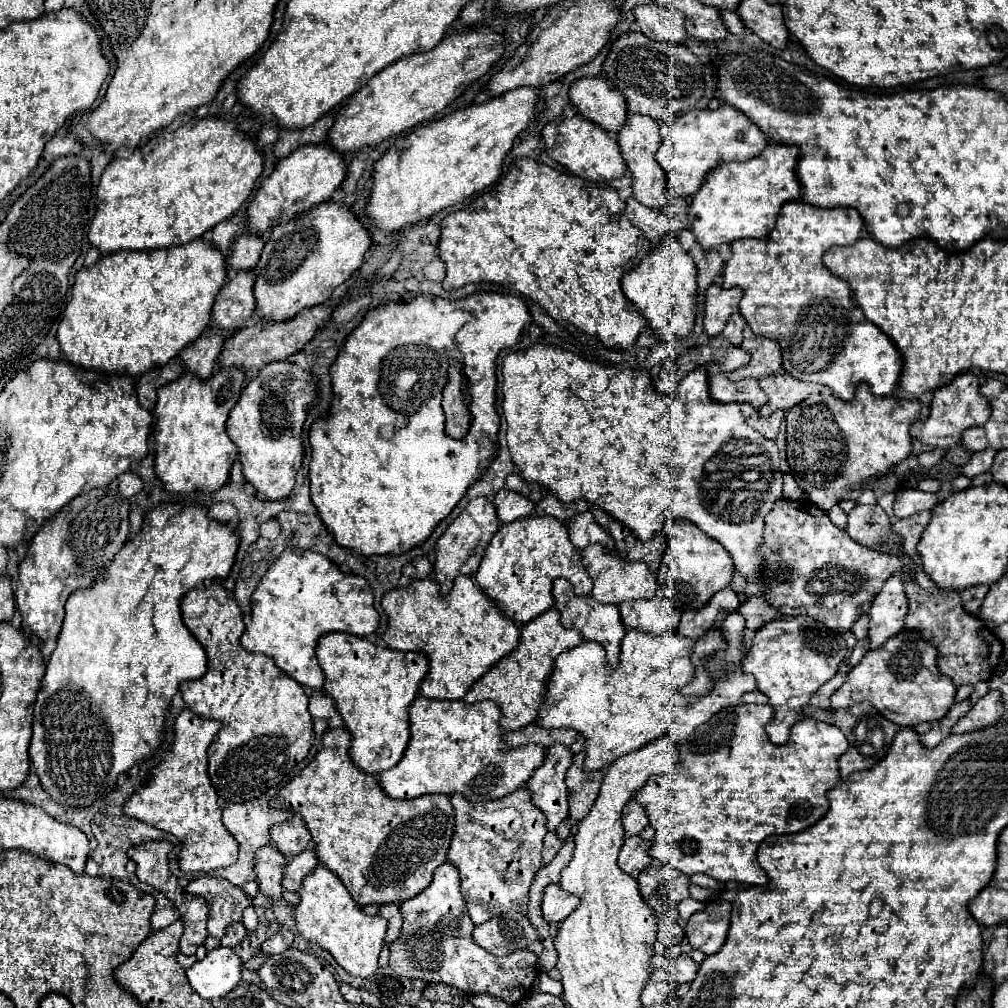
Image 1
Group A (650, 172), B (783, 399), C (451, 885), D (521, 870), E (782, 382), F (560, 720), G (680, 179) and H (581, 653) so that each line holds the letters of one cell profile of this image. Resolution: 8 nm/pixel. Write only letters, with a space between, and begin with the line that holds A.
A
B E
C
D
F H
G

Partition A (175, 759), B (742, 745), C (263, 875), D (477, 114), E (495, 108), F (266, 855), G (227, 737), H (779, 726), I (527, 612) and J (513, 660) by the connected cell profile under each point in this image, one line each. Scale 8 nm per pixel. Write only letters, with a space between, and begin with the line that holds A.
A
B
C F
D E
G
H
I
J

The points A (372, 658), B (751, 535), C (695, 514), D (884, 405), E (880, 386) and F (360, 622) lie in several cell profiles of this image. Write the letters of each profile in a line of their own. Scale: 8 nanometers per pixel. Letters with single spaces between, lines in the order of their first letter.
A
B C
D
E
F

